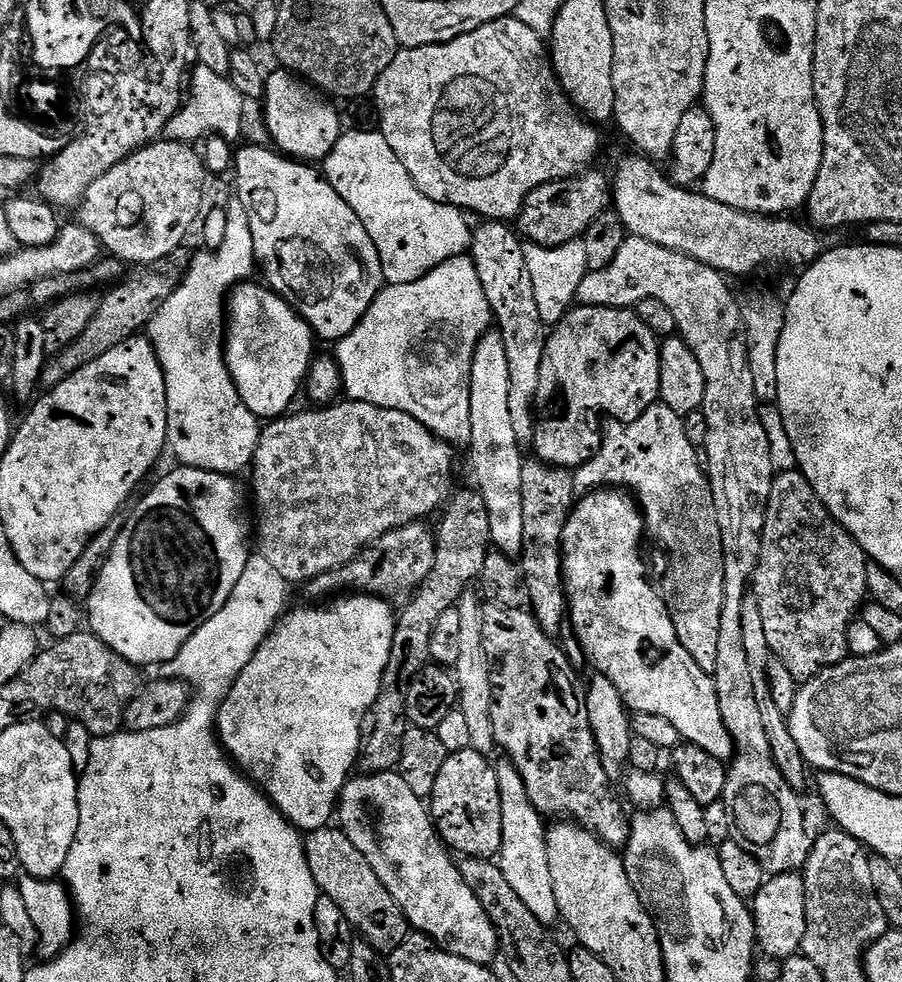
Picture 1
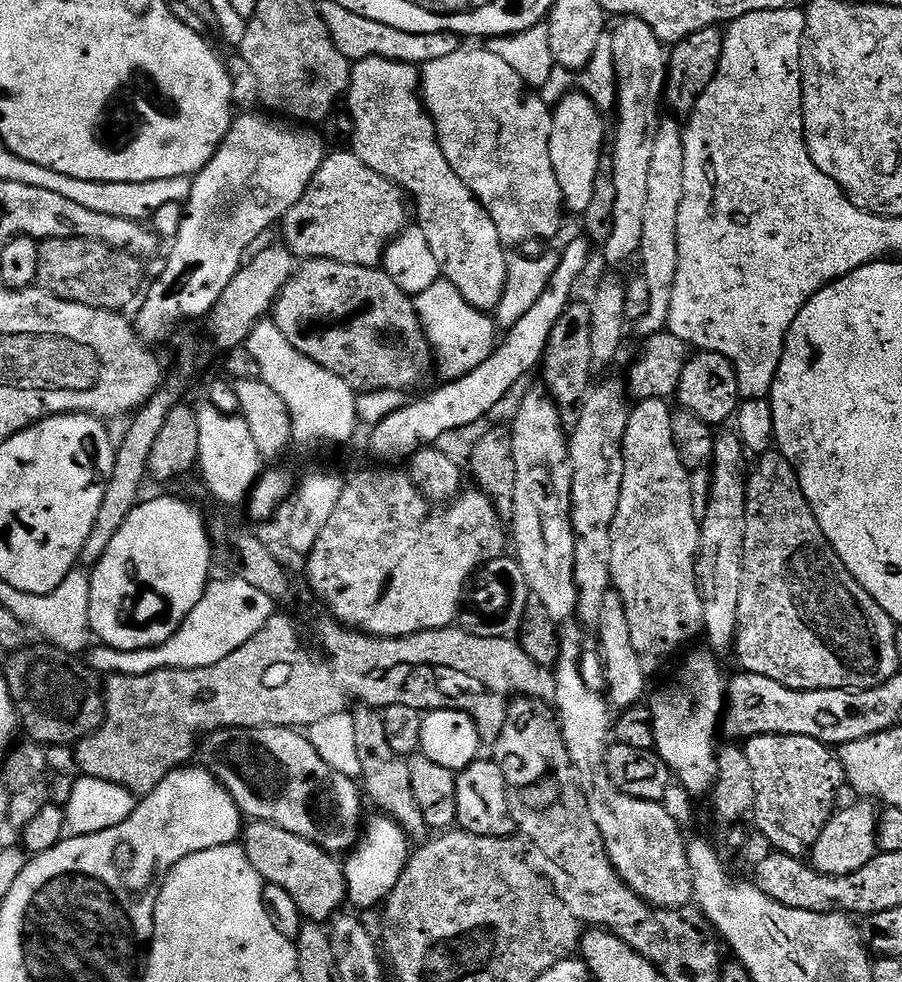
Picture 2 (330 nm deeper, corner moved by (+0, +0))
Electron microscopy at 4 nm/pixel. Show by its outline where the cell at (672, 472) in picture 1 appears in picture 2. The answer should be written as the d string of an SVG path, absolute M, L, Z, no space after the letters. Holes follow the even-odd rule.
M641 400L628 413L628 425L624 435L624 473L618 498L618 510L612 519L610 530L610 570L612 571L611 587L620 595L626 610L626 622L630 626L630 642L634 642L634 650L639 652L645 661L664 660L672 656L683 644L688 644L696 635L704 632L704 600L700 597L698 583L698 553L700 550L700 520L694 514L691 498L691 475L684 468L671 436L671 420L673 413L668 410L668 400Z

